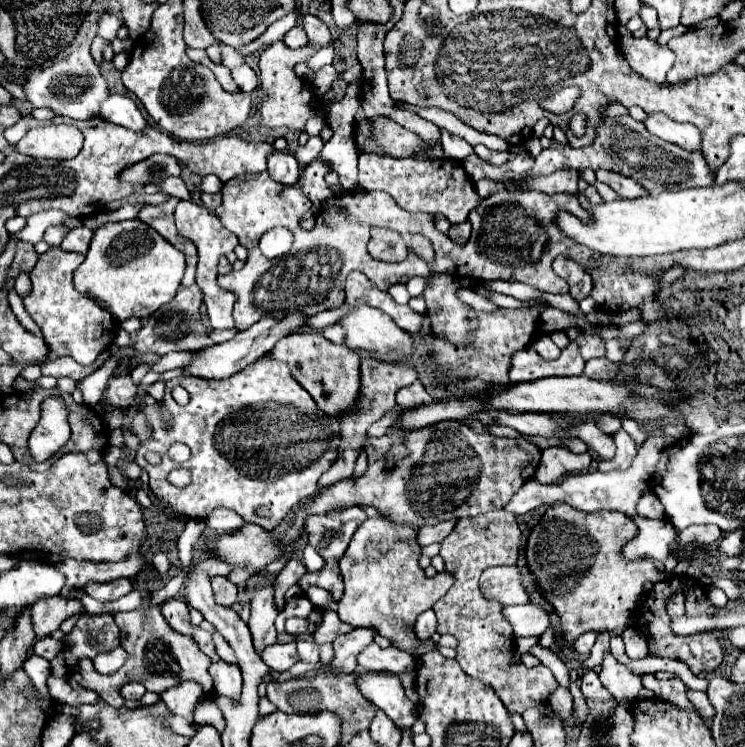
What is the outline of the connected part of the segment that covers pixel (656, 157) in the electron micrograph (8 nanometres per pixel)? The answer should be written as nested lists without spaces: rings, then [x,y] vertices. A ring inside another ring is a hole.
[[[612,105],[606,115],[604,123],[596,131],[596,141],[590,147],[572,149],[568,143],[552,141],[548,149],[544,149],[536,157],[536,165],[532,171],[524,173],[522,179],[534,177],[534,175],[552,175],[556,169],[570,167],[570,169],[608,169],[622,173],[624,177],[634,179],[640,183],[650,195],[658,195],[660,191],[682,191],[690,187],[710,187],[716,179],[716,173],[708,167],[704,155],[700,151],[686,151],[674,143],[662,141],[660,137],[654,137],[646,131],[644,123],[634,121],[628,111],[620,105]]]

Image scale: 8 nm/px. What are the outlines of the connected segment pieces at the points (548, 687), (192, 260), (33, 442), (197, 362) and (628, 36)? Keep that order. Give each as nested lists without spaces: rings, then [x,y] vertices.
[[[490,511],[476,517],[458,519],[454,531],[440,543],[440,557],[446,563],[446,573],[454,577],[450,591],[436,601],[432,607],[438,617],[438,633],[450,633],[458,639],[456,661],[460,667],[494,687],[496,695],[502,699],[508,711],[522,713],[526,707],[536,707],[544,703],[558,687],[552,671],[546,665],[526,667],[520,661],[512,661],[516,651],[514,631],[510,621],[504,615],[504,605],[498,601],[486,599],[478,589],[478,579],[484,569],[496,565],[516,565],[522,545],[522,531],[516,523],[516,517],[506,511]]]
[[[170,197],[168,201],[160,203],[160,205],[144,205],[142,211],[138,213],[138,219],[146,225],[150,225],[152,229],[156,229],[160,235],[164,235],[166,241],[170,241],[176,249],[180,249],[186,255],[186,273],[182,279],[182,285],[190,285],[194,283],[194,275],[196,275],[196,263],[198,263],[198,253],[194,243],[190,243],[190,239],[182,239],[178,235],[178,229],[174,225],[174,207],[178,205],[180,199]]]
[[[54,395],[42,403],[42,417],[28,439],[30,455],[36,463],[52,459],[70,439],[68,413],[62,397]]]
[[[300,313],[286,315],[282,319],[274,319],[274,317],[260,319],[256,325],[252,325],[246,331],[236,333],[236,337],[230,339],[230,341],[226,341],[226,343],[218,343],[218,345],[212,345],[212,347],[194,351],[192,361],[186,367],[182,367],[182,369],[188,375],[200,377],[200,379],[226,379],[226,377],[238,373],[238,371],[242,371],[242,367],[248,367],[250,363],[254,363],[264,353],[272,351],[272,347],[278,343],[278,339],[282,339],[286,333],[290,333],[294,329],[300,329],[304,325],[306,325],[306,317],[300,315]]]
[[[620,27],[620,51],[628,59],[630,67],[642,77],[664,83],[666,73],[674,65],[674,51],[668,45],[660,45],[656,39],[634,37],[626,27]]]

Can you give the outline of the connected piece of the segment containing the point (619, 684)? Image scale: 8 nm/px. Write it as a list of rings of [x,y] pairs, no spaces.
[[[604,651],[600,681],[602,681],[602,685],[608,687],[608,691],[616,699],[634,699],[634,697],[638,697],[638,691],[642,687],[640,677],[630,673],[624,665],[620,665],[612,657],[610,651]]]

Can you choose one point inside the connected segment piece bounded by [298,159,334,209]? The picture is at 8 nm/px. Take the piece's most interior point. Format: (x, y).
(312, 179)

